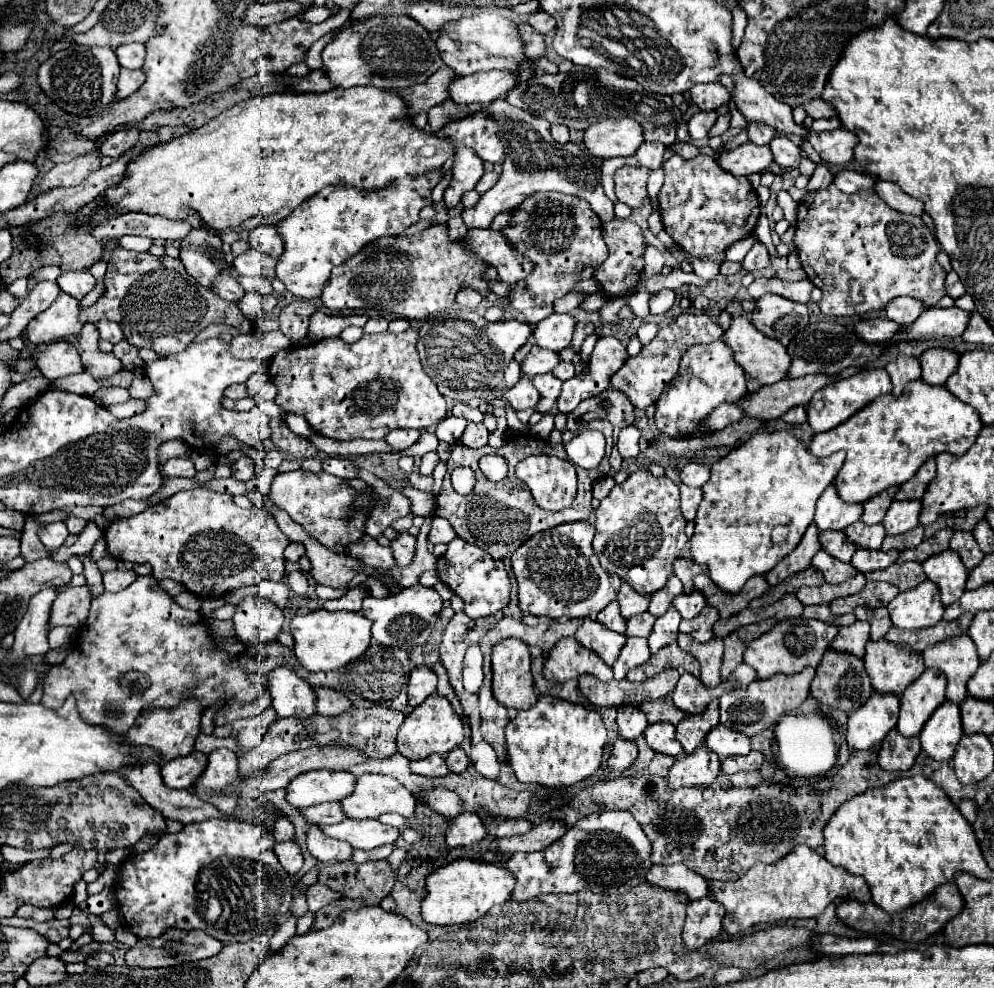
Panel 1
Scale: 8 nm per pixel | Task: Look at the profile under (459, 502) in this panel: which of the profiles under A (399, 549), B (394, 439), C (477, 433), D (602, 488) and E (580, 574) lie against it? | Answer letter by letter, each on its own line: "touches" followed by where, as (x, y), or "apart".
A: apart
B: apart
C: touches (472, 447)
D: touches (595, 480)
E: touches (545, 530)

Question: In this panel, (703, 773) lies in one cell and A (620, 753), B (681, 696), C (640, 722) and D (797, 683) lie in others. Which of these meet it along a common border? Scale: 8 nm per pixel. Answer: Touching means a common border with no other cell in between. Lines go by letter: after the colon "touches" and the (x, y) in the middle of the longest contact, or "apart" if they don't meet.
A: apart
B: apart
C: apart
D: apart

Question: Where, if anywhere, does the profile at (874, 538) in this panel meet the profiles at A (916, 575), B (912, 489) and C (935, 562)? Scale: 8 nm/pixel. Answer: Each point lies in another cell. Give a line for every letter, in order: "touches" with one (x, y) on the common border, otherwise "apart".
A: apart
B: apart
C: apart

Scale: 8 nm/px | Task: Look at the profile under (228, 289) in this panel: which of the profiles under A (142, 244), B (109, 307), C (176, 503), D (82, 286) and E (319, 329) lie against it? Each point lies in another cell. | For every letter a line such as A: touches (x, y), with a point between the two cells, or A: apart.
A: apart
B: touches (222, 298)
C: apart
D: apart
E: apart

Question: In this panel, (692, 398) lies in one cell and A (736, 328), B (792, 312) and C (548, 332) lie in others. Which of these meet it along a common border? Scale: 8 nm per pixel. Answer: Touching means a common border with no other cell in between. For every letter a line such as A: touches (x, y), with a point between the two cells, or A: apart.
A: touches (733, 355)
B: apart
C: apart

